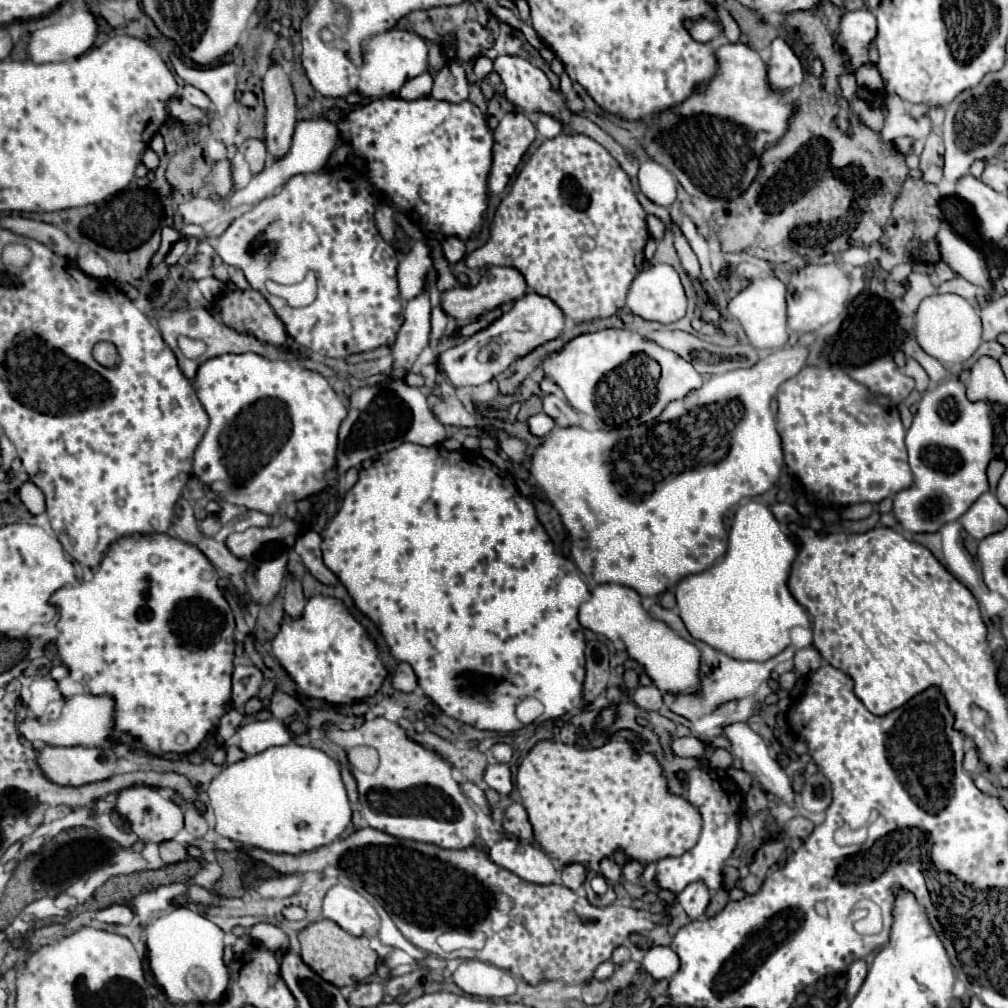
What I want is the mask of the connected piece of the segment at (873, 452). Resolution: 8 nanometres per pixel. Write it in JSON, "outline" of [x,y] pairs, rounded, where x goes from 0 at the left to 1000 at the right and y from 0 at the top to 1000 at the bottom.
{"outline":[[[797,364],[795,370],[775,382],[771,398],[771,424],[777,436],[779,461],[793,473],[801,487],[807,487],[828,501],[872,499],[890,489],[890,485],[900,485],[902,477],[906,477],[898,453],[898,426],[892,408],[882,408],[880,404],[864,400],[858,392],[858,384],[850,382],[850,378],[832,364]]]}

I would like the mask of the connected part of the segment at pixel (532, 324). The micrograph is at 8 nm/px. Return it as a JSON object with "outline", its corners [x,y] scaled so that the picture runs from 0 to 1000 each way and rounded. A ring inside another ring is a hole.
{"outline":[[[525,289],[517,297],[513,297],[509,305],[503,311],[499,311],[491,320],[487,320],[483,326],[439,348],[434,354],[434,364],[443,370],[445,378],[451,384],[479,382],[497,372],[501,366],[505,366],[505,362],[511,360],[513,356],[525,352],[535,342],[551,336],[559,328],[559,322],[561,313],[557,311],[557,307],[553,307],[553,303],[549,303],[549,299],[545,299],[543,295]]]}

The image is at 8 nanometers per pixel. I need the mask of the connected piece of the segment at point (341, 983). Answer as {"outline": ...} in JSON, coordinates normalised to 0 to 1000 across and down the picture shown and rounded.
{"outline":[[[320,912],[314,916],[305,918],[297,926],[299,936],[299,951],[322,973],[330,975],[332,979],[352,979],[364,969],[368,969],[374,961],[374,945],[368,941],[364,930],[350,930],[342,922],[338,922],[334,916]]]}

